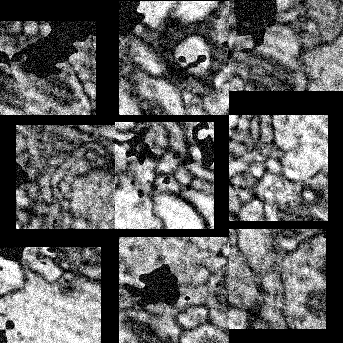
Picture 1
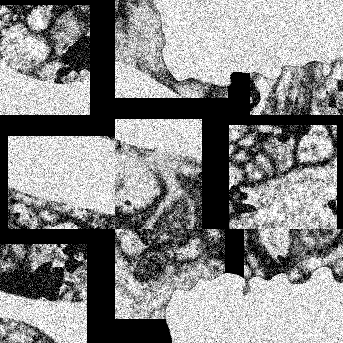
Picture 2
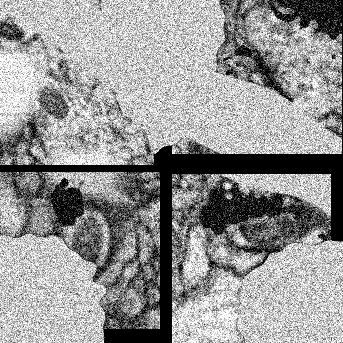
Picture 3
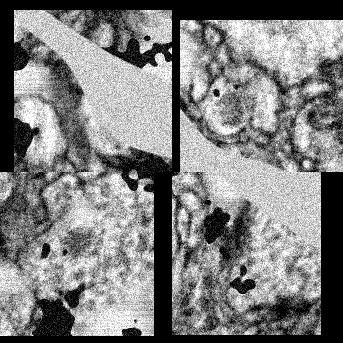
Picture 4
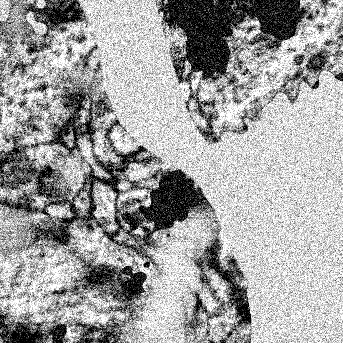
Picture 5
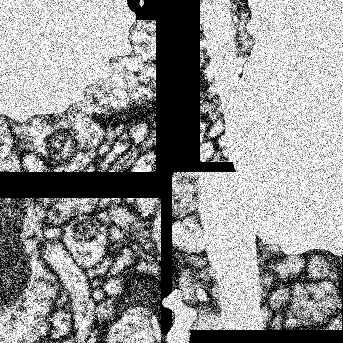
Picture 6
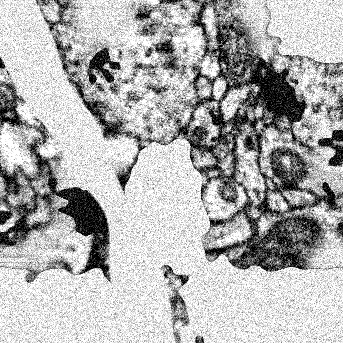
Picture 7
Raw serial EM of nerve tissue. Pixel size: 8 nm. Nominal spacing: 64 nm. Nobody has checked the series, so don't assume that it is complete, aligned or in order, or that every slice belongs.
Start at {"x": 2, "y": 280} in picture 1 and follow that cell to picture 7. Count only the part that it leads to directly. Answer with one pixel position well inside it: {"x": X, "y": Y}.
{"x": 248, "y": 174}

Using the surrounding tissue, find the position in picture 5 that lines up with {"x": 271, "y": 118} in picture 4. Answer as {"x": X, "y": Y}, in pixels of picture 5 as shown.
{"x": 99, "y": 196}

